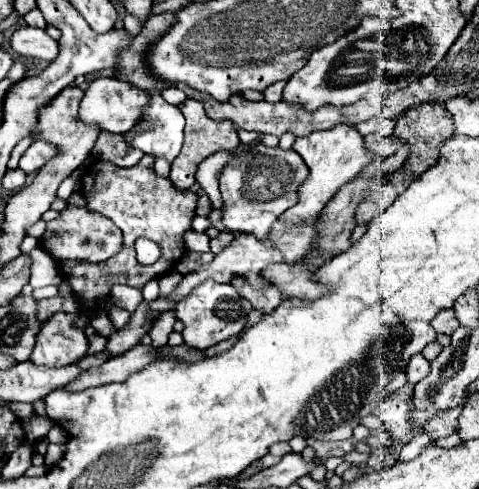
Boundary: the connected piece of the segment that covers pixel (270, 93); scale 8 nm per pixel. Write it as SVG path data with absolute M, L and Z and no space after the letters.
M286 80L268 86L268 88L264 90L264 98L266 98L268 102L278 102L278 100L282 100L282 90L284 90L284 86L286 86Z

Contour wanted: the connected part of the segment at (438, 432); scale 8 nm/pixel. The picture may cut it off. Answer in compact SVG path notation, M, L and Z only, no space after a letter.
M442 410L436 414L436 418L430 418L430 422L424 424L424 430L426 434L436 440L436 438L442 438L442 436L450 436L458 430L458 410Z

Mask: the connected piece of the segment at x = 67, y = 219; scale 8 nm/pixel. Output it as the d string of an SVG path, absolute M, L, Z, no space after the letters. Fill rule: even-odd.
M66 206L66 210L60 212L60 216L52 222L48 222L44 236L40 238L42 250L52 254L56 260L82 260L82 262L104 262L112 258L122 242L120 242L120 230L106 218L104 214L90 212L88 208L76 208L76 206Z

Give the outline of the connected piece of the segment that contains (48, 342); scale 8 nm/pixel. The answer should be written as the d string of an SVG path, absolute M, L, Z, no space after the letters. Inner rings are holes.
M56 312L48 318L38 334L30 360L54 368L82 360L88 354L88 338L84 334L84 324L78 324L78 320L88 320L88 316Z

